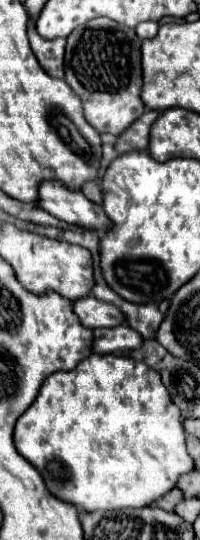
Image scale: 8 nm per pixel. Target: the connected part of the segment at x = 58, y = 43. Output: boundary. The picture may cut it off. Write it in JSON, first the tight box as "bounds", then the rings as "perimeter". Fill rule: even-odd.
{"bounds":[27,17,65,77],"perimeter":[[[31,17],[27,23],[27,37],[37,61],[41,63],[41,67],[51,77],[63,77],[65,39],[41,39],[41,35],[37,33],[35,21]]]}

